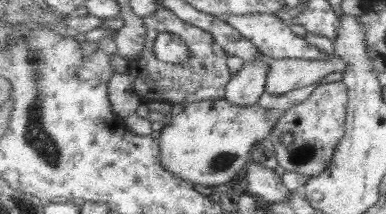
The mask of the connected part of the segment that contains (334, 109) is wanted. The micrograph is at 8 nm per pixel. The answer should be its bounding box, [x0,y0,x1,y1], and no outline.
[269,80,349,179]

